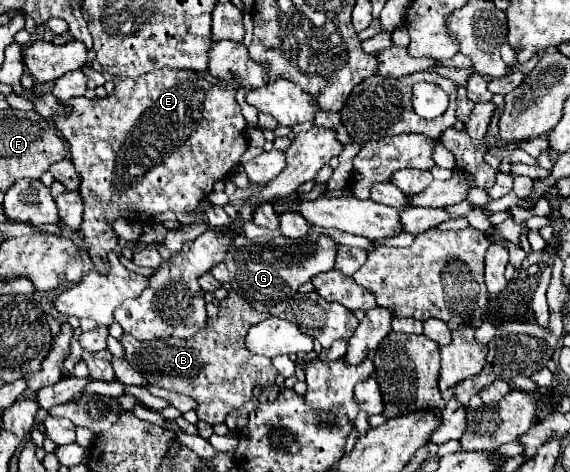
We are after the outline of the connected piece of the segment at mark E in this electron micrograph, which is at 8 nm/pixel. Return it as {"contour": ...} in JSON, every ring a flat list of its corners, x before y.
{"contour":[[163,68,143,74,137,80,121,82,121,86,115,86,115,92,105,98,87,100,81,96,71,98,71,102,63,102,71,114,55,118,53,126,69,144,71,160,81,178,79,192,85,202,85,212,79,230,87,244,93,268,99,270,99,274,107,274,107,254,119,242,117,232,113,232,113,228,105,228,105,220,115,222,117,216,121,216,145,222,145,216,153,218,163,212,173,212,181,224,207,222,205,216,187,218,185,214,195,210,199,202,213,192,213,184,217,180,225,180,229,176,247,150,247,122,235,100,237,86,237,80,219,80,217,84,211,84,199,72]]}

